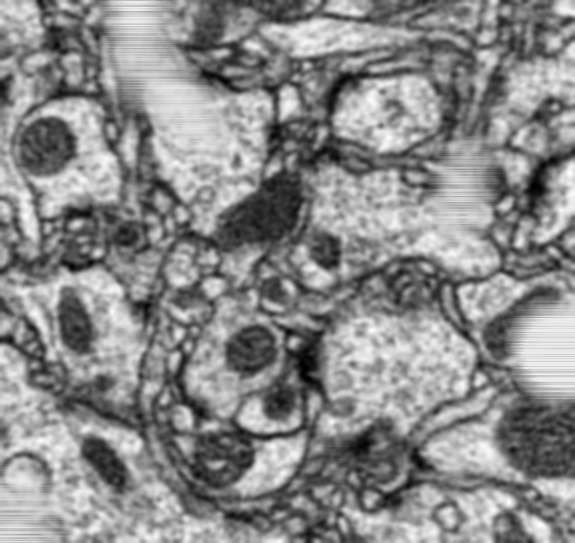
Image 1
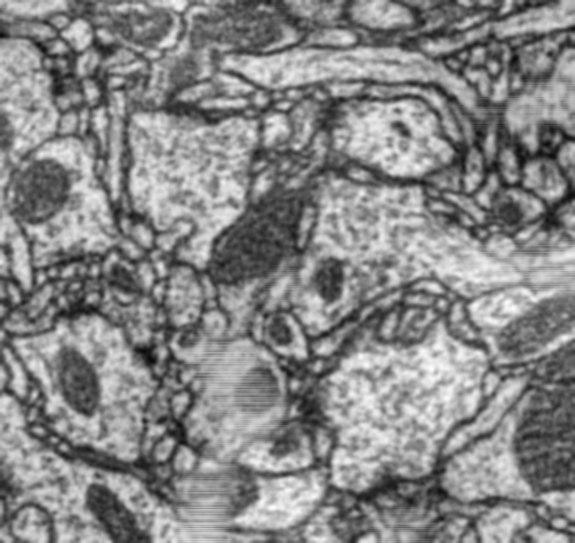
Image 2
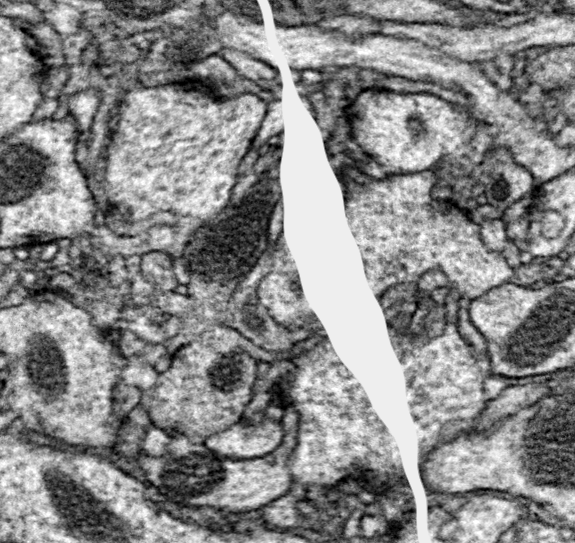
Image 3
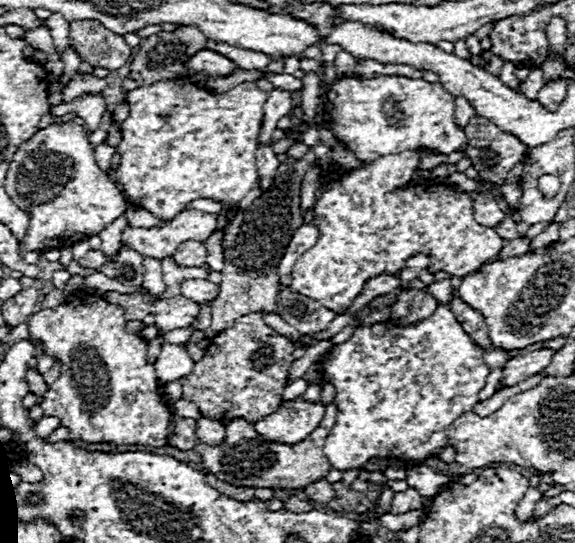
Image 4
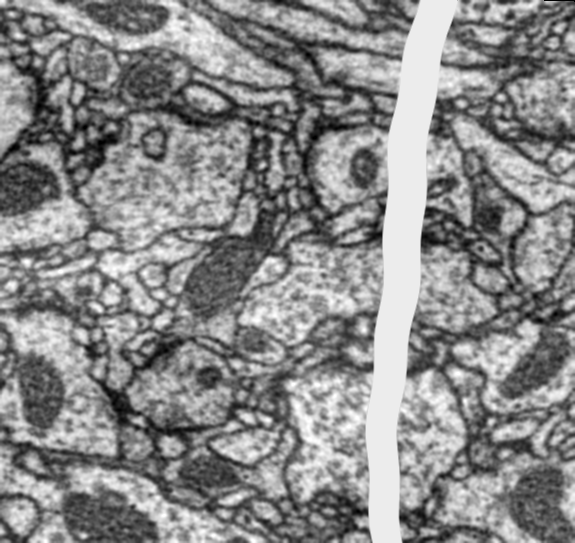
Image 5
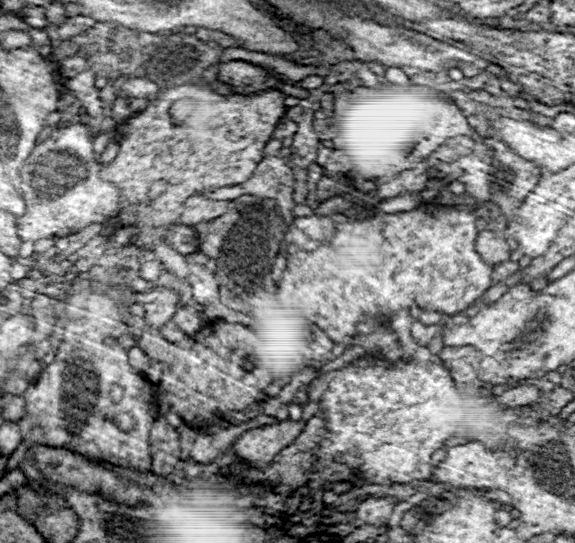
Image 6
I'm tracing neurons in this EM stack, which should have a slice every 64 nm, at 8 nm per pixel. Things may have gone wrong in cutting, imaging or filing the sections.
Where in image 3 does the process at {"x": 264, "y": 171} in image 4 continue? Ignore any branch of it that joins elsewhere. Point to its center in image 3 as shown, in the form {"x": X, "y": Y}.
{"x": 251, "y": 158}

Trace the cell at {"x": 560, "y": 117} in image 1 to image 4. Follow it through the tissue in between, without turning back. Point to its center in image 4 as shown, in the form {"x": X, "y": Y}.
{"x": 551, "y": 96}

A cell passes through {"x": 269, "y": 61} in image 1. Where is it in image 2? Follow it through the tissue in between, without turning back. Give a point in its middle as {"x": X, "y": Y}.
{"x": 260, "y": 100}

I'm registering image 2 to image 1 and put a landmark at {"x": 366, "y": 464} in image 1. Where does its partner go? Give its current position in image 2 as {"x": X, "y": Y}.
{"x": 397, "y": 502}

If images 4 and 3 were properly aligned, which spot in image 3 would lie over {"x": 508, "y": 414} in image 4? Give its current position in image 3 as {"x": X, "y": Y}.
{"x": 502, "y": 442}

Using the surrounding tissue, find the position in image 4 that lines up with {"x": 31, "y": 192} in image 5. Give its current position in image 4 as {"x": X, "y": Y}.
{"x": 57, "y": 179}

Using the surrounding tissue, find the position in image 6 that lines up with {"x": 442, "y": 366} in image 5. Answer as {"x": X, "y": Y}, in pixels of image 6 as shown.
{"x": 436, "y": 349}

